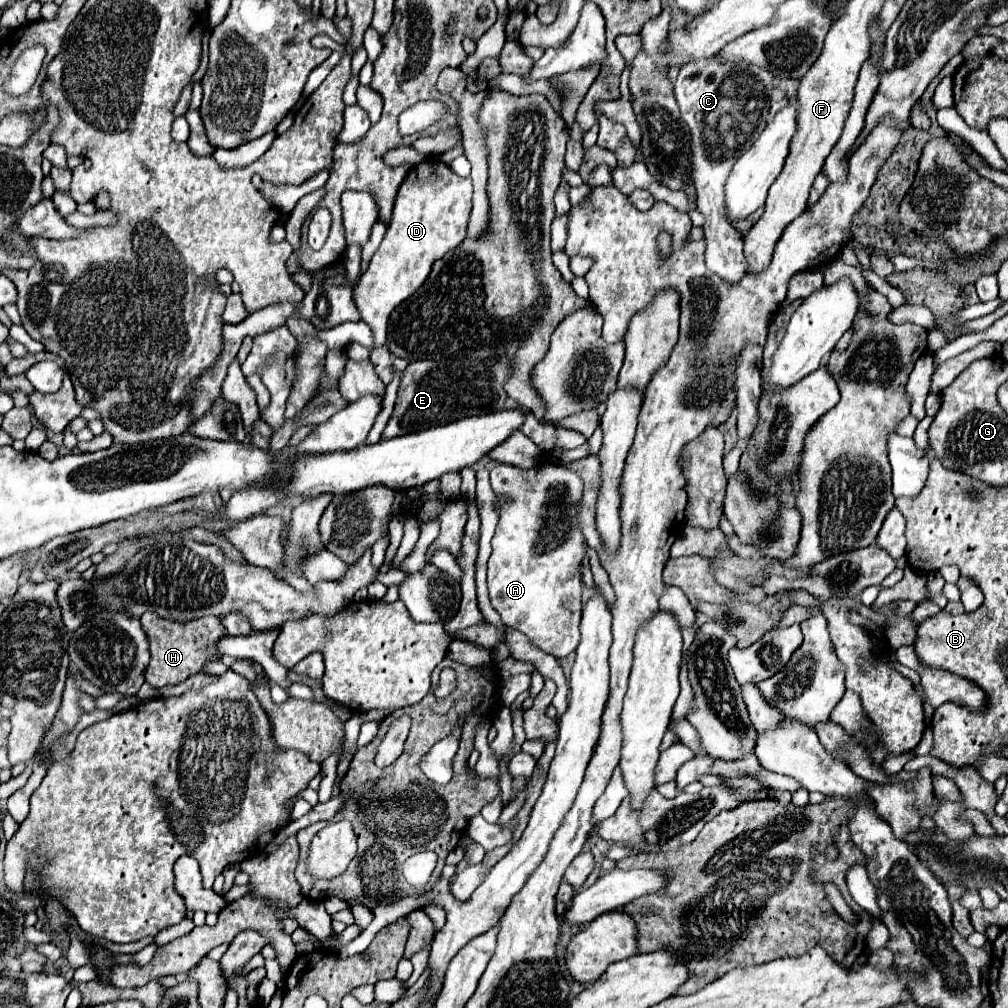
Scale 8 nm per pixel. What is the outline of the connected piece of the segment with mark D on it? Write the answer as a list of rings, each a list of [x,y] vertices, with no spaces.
[[[423,161],[407,171],[395,199],[387,233],[375,251],[367,273],[359,279],[353,291],[353,301],[361,319],[369,323],[373,331],[373,347],[385,345],[391,311],[423,285],[437,259],[455,249],[467,237],[465,231],[471,215],[471,195],[471,179],[455,175],[443,161]]]

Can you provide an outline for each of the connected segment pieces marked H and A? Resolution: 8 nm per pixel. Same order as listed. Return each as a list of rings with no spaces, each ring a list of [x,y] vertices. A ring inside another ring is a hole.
[[[145,613],[141,615],[141,625],[151,645],[151,663],[145,671],[145,681],[155,689],[183,683],[191,675],[201,673],[203,667],[209,665],[211,661],[219,661],[221,655],[213,655],[213,651],[209,651],[207,647],[213,647],[217,639],[223,639],[227,635],[225,627],[221,627],[221,617],[213,617],[213,615],[193,619],[189,623],[177,623],[177,621],[169,621],[153,613]]]
[[[541,463],[533,469],[521,469],[521,467],[513,467],[513,465],[497,465],[491,469],[491,487],[493,491],[497,493],[497,509],[501,513],[499,517],[499,523],[497,523],[497,531],[495,531],[495,537],[491,541],[491,557],[489,557],[489,573],[487,573],[487,585],[489,585],[489,599],[491,599],[491,605],[493,609],[501,615],[501,621],[507,625],[507,627],[513,627],[517,631],[521,631],[535,647],[539,647],[541,651],[561,659],[561,657],[567,657],[571,651],[577,649],[579,645],[579,623],[581,623],[581,591],[583,591],[583,581],[581,581],[581,573],[579,573],[579,565],[585,557],[585,539],[581,535],[581,529],[579,529],[579,521],[577,521],[577,505],[581,501],[581,495],[583,495],[583,481],[569,469],[565,467],[555,467],[551,463]],[[503,495],[511,495],[511,501],[505,501]],[[549,509],[561,509],[561,525],[553,527],[553,529],[547,529],[547,511]]]

